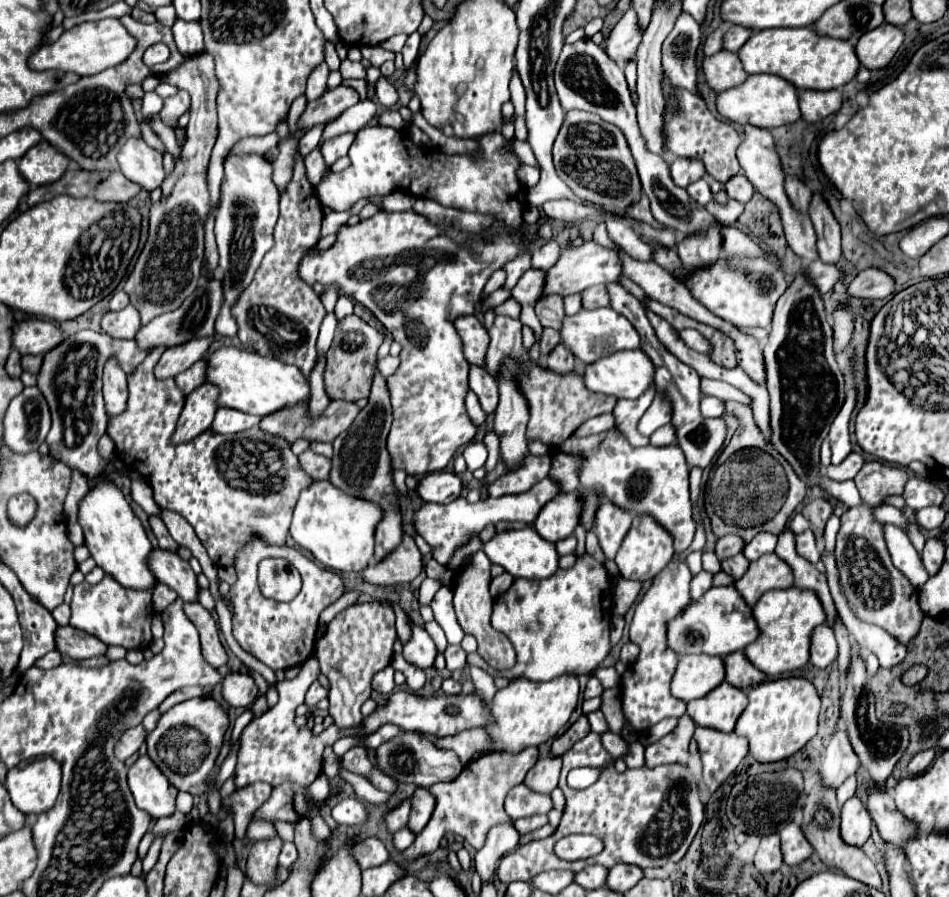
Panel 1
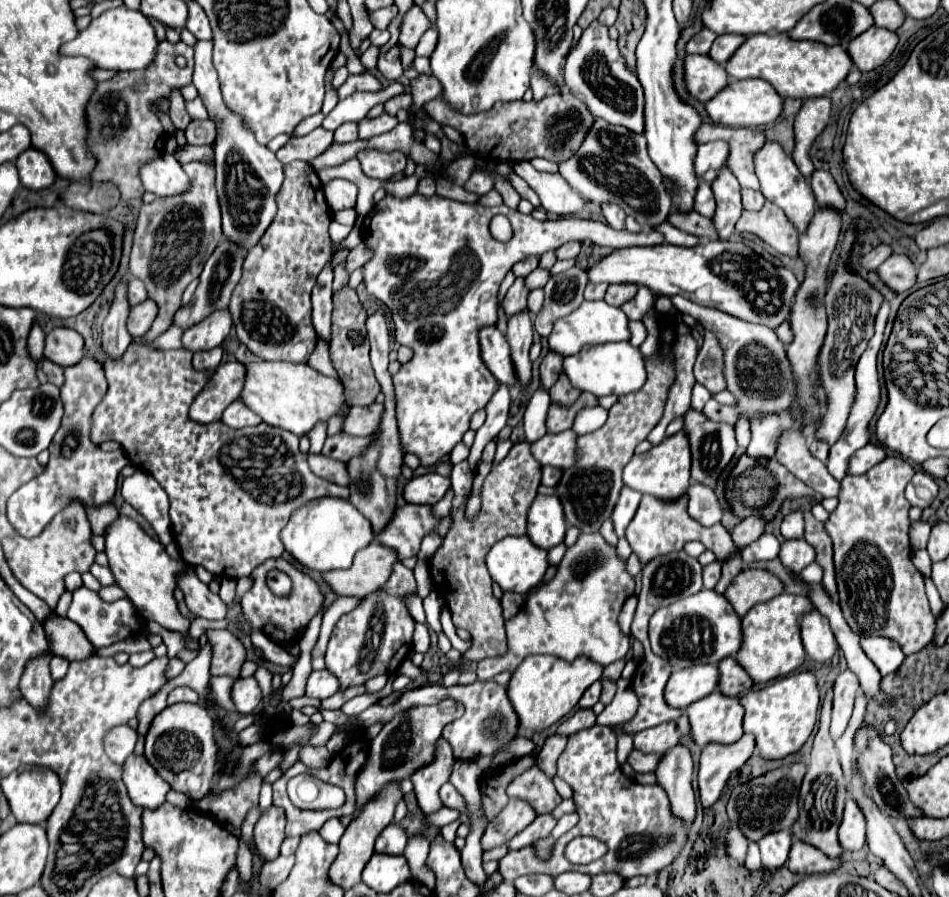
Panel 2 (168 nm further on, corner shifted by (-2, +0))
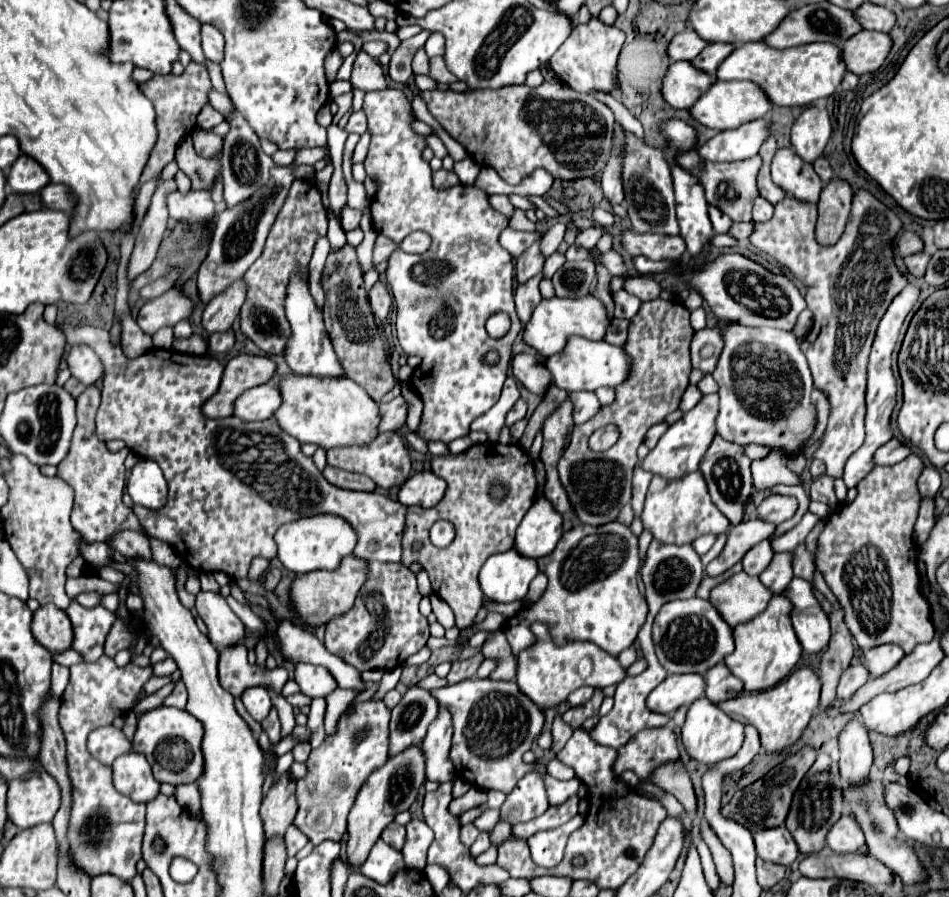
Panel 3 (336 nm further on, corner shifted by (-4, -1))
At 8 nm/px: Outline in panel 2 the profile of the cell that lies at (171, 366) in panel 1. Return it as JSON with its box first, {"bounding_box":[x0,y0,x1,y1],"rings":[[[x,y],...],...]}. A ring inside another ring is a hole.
{"bounding_box":[182,311,232,353],"rings":[[[216,311],[198,325],[190,327],[182,335],[182,349],[188,349],[192,353],[208,351],[212,347],[218,347],[226,335],[232,329],[232,319],[228,311]]]}

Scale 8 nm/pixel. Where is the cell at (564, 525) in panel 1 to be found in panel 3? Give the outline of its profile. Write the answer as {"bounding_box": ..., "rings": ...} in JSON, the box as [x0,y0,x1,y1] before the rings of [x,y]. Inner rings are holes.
{"bounding_box":[514,496,562,560],"rings":[[[542,496],[532,504],[530,512],[518,526],[514,550],[520,556],[536,560],[548,556],[556,548],[560,536],[562,536],[562,516]]]}

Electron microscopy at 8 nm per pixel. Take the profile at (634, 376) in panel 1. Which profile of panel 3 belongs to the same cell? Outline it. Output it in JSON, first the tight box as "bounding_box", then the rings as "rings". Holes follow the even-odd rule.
{"bounding_box":[546,336,630,392],"rings":[[[570,336],[566,342],[566,348],[550,358],[546,358],[546,368],[552,374],[554,384],[558,388],[564,388],[566,392],[578,392],[578,390],[596,390],[602,386],[614,388],[626,380],[630,374],[630,358],[622,352],[622,348],[612,346],[604,340],[594,342],[578,336]]]}

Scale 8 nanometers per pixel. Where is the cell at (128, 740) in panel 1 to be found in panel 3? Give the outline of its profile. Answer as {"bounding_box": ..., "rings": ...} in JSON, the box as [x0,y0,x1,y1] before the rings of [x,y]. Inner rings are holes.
{"bounding_box":[88,726,132,766],"rings":[[[114,726],[96,728],[88,736],[88,752],[106,766],[110,766],[114,758],[118,758],[120,754],[128,754],[130,750],[132,750],[130,740],[122,734],[122,730]]]}

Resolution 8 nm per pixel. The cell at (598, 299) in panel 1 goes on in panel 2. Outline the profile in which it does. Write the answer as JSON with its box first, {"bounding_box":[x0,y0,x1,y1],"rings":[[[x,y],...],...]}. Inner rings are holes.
{"bounding_box":[604,283,638,307],"rings":[[[620,283],[620,285],[610,285],[608,291],[606,291],[606,297],[604,301],[608,305],[614,305],[614,307],[620,307],[622,303],[626,303],[628,299],[632,299],[636,295],[638,287],[632,285],[632,283]]]}

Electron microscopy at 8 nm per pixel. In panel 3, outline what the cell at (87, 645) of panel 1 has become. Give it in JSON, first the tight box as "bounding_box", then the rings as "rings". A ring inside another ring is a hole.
{"bounding_box":[32,606,74,652],"rings":[[[40,606],[32,616],[32,632],[46,650],[64,652],[70,648],[74,632],[64,610],[54,606]]]}

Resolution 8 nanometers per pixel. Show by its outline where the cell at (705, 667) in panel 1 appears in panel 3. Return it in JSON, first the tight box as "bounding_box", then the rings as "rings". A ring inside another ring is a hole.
{"bounding_box":[646,674,704,714],"rings":[[[682,674],[682,676],[666,676],[658,688],[650,692],[646,698],[646,706],[650,706],[658,714],[672,714],[676,708],[684,704],[692,704],[704,694],[704,678],[700,674]]]}

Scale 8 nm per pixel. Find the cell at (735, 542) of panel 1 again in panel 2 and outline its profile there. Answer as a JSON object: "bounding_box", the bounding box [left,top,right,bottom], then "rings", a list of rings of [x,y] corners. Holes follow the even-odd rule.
{"bounding_box":[732,517,766,549],"rings":[[[750,517],[750,519],[744,519],[740,521],[734,531],[732,531],[732,541],[736,547],[744,549],[746,545],[754,543],[766,529],[766,521],[764,519],[756,519],[756,517]]]}

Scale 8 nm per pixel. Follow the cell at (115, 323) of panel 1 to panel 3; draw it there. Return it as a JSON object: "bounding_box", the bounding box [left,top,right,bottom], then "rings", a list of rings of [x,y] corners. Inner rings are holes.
{"bounding_box":[138,288,196,334],"rings":[[[172,288],[162,296],[148,300],[138,314],[138,326],[146,334],[154,334],[164,326],[176,326],[180,320],[190,320],[196,304],[184,294],[184,290]]]}

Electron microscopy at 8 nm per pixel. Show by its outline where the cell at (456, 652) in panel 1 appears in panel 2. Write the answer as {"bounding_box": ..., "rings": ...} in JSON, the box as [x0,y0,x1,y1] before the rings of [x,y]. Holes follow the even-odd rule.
{"bounding_box":[430,441,542,661],"rings":[[[528,441],[516,443],[510,449],[508,457],[500,465],[494,465],[490,475],[486,477],[486,481],[482,485],[482,509],[480,509],[478,517],[474,521],[466,521],[464,519],[464,507],[460,511],[454,511],[452,531],[448,533],[448,537],[444,539],[440,549],[430,559],[430,571],[432,571],[432,579],[436,583],[436,591],[440,591],[440,595],[444,597],[444,601],[446,601],[450,613],[452,613],[452,619],[466,621],[464,627],[484,627],[486,629],[486,635],[484,635],[484,631],[482,633],[474,633],[472,647],[466,653],[462,653],[462,659],[466,659],[466,661],[482,661],[482,659],[488,659],[488,657],[500,657],[508,649],[506,631],[504,631],[504,617],[502,617],[502,605],[492,595],[492,579],[488,575],[488,567],[486,567],[484,559],[486,559],[490,547],[496,541],[504,539],[506,535],[526,535],[528,509],[530,509],[530,505],[532,505],[534,497],[536,497],[536,489],[540,485],[540,477],[542,477],[542,467],[540,467],[540,463],[536,463],[536,459],[534,459],[534,455],[530,451],[530,443]]]}

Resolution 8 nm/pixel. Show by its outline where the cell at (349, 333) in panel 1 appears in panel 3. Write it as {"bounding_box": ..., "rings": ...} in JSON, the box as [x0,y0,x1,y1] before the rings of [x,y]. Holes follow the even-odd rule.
{"bounding_box":[322,244,396,402],"rings":[[[344,244],[344,248],[336,252],[330,250],[322,270],[322,290],[326,294],[324,324],[328,328],[334,350],[340,362],[344,364],[348,378],[360,384],[376,402],[380,402],[380,398],[394,388],[396,378],[394,378],[390,362],[386,360],[384,342],[380,338],[378,324],[374,320],[372,308],[366,298],[364,274],[362,274],[354,246]]]}

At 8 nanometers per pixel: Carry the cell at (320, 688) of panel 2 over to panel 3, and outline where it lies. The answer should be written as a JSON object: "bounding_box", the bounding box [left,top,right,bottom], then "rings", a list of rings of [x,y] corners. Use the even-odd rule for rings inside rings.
{"bounding_box":[296,664,338,698],"rings":[[[312,664],[296,666],[296,682],[308,698],[326,696],[338,688],[338,684],[334,682],[334,676],[330,676],[330,672],[326,668],[312,666]]]}

